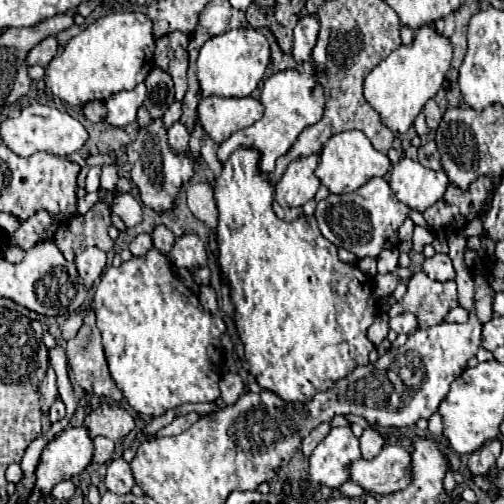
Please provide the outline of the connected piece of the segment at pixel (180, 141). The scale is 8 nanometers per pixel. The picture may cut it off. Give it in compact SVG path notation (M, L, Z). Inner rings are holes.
M176 121L170 129L168 129L168 143L174 151L186 151L188 149L188 139L190 139L190 131L184 123Z

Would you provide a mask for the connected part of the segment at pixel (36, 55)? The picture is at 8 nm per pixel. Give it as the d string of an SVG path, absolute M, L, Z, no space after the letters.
M46 37L44 41L40 41L38 45L34 45L30 49L26 61L28 61L28 65L42 65L42 67L46 67L56 53L58 53L56 37Z

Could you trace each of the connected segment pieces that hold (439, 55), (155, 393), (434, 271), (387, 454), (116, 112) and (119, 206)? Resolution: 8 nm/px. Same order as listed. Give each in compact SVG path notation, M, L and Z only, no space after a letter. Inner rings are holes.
M432 25L420 27L410 47L400 45L368 73L368 77L364 79L364 97L374 107L374 111L378 111L382 123L386 123L386 127L390 127L396 135L402 135L410 129L426 101L434 97L442 87L450 61L452 61L450 41L438 35L432 29Z
M152 247L142 257L132 257L120 267L108 267L94 293L92 307L102 333L110 375L136 413L158 417L184 403L216 401L220 397L220 373L212 367L209 357L212 345L220 345L220 329L214 317L202 309L198 295L176 279L168 255Z
M436 253L432 259L426 259L422 269L434 281L450 281L450 279L456 279L456 271L452 267L450 257L448 255L442 255L442 253Z
M384 445L374 459L356 459L348 467L350 481L358 483L366 493L388 495L404 489L410 475L410 453L402 445Z
M142 83L130 91L120 91L118 95L110 95L110 99L104 101L108 111L106 121L114 127L124 127L128 123L134 123L136 111L142 105L144 95L146 95L146 87Z
M116 193L110 201L112 213L118 215L126 227L134 227L142 221L142 211L138 201L130 193Z

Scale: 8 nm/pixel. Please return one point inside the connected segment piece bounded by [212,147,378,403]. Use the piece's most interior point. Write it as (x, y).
(302, 314)

